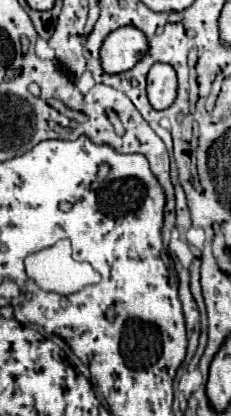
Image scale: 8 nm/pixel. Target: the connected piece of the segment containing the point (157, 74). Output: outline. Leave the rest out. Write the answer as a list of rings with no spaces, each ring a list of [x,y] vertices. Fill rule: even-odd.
[[[154,64],[148,72],[148,100],[156,110],[166,110],[176,100],[176,72],[170,64]]]

